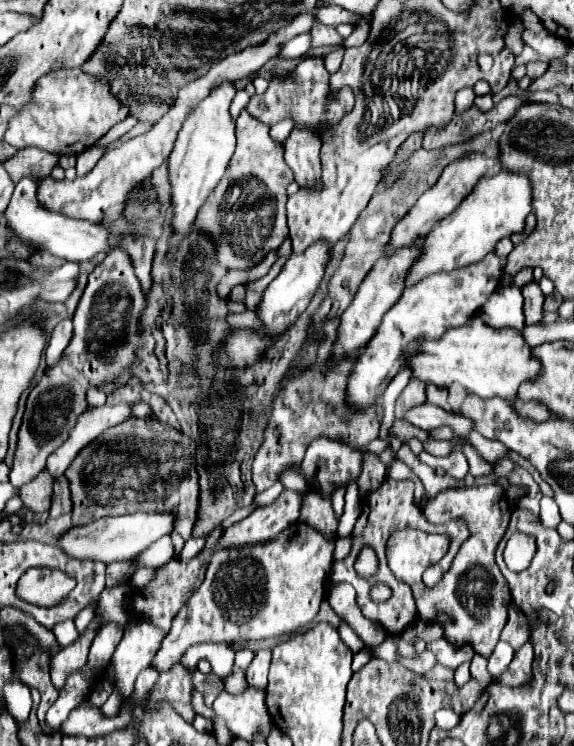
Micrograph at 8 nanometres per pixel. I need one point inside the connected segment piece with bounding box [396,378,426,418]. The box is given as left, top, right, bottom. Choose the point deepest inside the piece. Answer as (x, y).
(415, 393)

